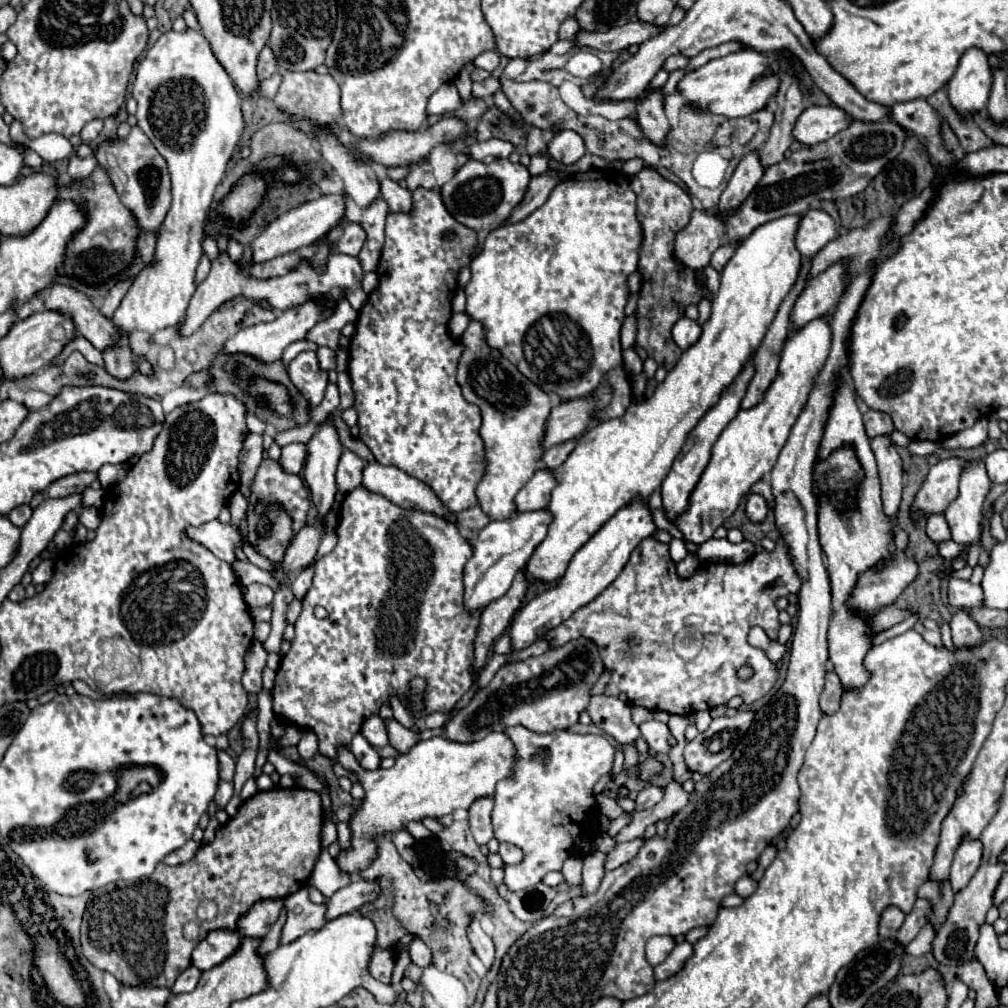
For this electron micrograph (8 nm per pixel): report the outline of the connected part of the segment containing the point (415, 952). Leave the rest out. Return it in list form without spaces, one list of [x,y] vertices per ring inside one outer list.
[[[413,939],[413,941],[409,943],[407,951],[409,951],[411,963],[415,963],[415,965],[419,965],[419,967],[431,965],[431,951],[429,951],[429,947],[427,947],[421,939]]]

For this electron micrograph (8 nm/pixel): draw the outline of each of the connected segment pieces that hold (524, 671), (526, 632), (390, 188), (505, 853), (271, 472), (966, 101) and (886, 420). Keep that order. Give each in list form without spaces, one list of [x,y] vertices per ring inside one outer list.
[[[579,637],[573,639],[557,649],[549,649],[547,653],[539,657],[529,657],[519,663],[503,665],[493,681],[479,691],[477,695],[471,697],[471,701],[461,707],[447,723],[445,723],[445,737],[451,741],[461,741],[461,743],[471,743],[477,739],[483,739],[491,731],[503,731],[507,725],[523,725],[535,733],[553,733],[555,729],[569,729],[579,721],[579,713],[587,709],[589,699],[591,699],[591,689],[595,681],[603,673],[603,661],[599,657],[597,645],[591,639]]]
[[[635,499],[635,503],[631,503],[631,507],[623,507],[623,511],[617,511],[615,519],[611,519],[611,523],[607,523],[607,527],[603,527],[603,531],[599,531],[599,535],[595,535],[595,539],[591,539],[591,543],[585,543],[573,555],[563,579],[555,587],[543,591],[541,595],[531,599],[523,609],[517,611],[517,615],[513,617],[511,625],[509,625],[511,649],[521,651],[521,649],[533,645],[537,639],[541,639],[541,635],[545,635],[547,631],[559,627],[565,619],[569,619],[573,615],[573,611],[577,611],[579,607],[593,601],[607,585],[611,585],[617,579],[617,575],[625,567],[631,551],[645,537],[651,537],[653,531],[655,531],[655,523],[651,519],[651,511],[649,511],[649,507],[643,507],[643,503],[639,503],[639,499]]]
[[[383,179],[381,183],[383,183],[383,187],[381,187],[383,195],[381,197],[387,201],[389,209],[393,213],[411,213],[411,209],[413,209],[411,191],[409,189],[403,189],[401,185],[397,185],[391,179]]]
[[[501,843],[499,855],[503,857],[505,865],[517,865],[517,863],[523,861],[523,851],[517,845],[511,845],[511,843]]]
[[[273,441],[267,459],[263,459],[255,481],[251,485],[251,499],[249,499],[249,509],[259,501],[259,503],[271,503],[277,501],[293,519],[293,533],[297,533],[305,523],[307,523],[307,511],[309,511],[309,501],[307,501],[307,489],[303,485],[303,479],[299,475],[289,475],[285,473],[277,459],[281,455],[281,447]]]
[[[979,49],[965,51],[957,65],[957,71],[947,83],[949,101],[961,119],[967,119],[985,109],[991,83],[993,73],[987,63],[987,55],[983,55]]]
[[[867,411],[863,415],[863,423],[865,423],[865,429],[867,429],[867,435],[873,439],[873,437],[879,437],[879,435],[891,435],[895,431],[893,427],[893,421],[887,413],[881,413],[881,411]]]

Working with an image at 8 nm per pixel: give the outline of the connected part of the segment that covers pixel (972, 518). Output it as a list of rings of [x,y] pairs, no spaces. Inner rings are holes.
[[[983,459],[963,461],[959,477],[959,495],[945,509],[945,519],[955,543],[971,543],[981,537],[981,507],[989,493],[991,481],[985,471]]]

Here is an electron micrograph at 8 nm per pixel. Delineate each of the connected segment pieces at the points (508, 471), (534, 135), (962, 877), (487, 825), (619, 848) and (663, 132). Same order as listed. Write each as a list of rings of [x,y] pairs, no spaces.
[[[475,319],[461,335],[463,353],[457,365],[457,383],[463,397],[477,405],[481,411],[479,435],[485,445],[485,473],[475,487],[479,505],[491,519],[507,519],[515,513],[513,497],[535,475],[543,451],[539,451],[539,439],[543,439],[543,419],[551,413],[549,395],[529,381],[499,349],[493,349],[485,341],[483,325]]]
[[[529,127],[529,135],[527,135],[527,145],[525,145],[525,151],[527,155],[539,155],[539,153],[545,153],[547,145],[545,141],[541,139],[541,131],[537,127]]]
[[[967,841],[955,853],[955,859],[951,865],[951,877],[949,877],[955,893],[965,889],[967,883],[971,881],[971,877],[975,875],[977,867],[979,867],[981,851],[983,851],[983,847],[979,847],[979,841]]]
[[[483,797],[477,799],[471,809],[469,809],[469,823],[471,823],[471,833],[479,845],[485,845],[493,837],[493,827],[491,827],[491,811],[493,811],[493,799]]]
[[[635,839],[635,841],[631,841],[631,843],[615,845],[615,847],[613,847],[613,851],[609,851],[609,853],[607,853],[605,869],[607,869],[607,871],[611,871],[611,869],[617,869],[619,865],[623,865],[623,863],[631,861],[631,859],[637,855],[637,851],[639,851],[639,847],[641,847],[641,845],[643,845],[643,839]]]
[[[659,91],[651,93],[645,101],[637,103],[637,123],[645,137],[655,145],[665,145],[669,133],[669,121],[663,111],[663,97]]]

